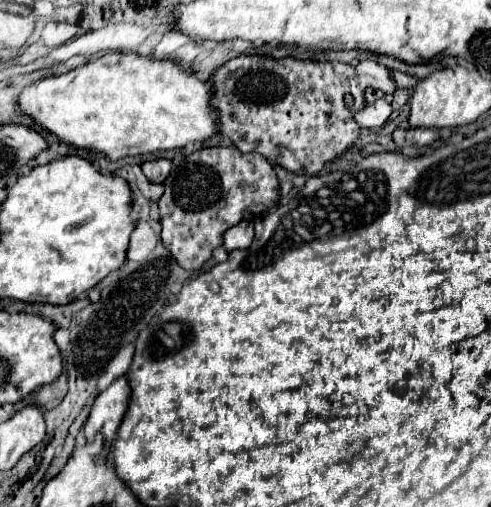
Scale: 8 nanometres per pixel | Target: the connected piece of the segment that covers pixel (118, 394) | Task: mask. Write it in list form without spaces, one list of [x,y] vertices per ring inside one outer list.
[[[125,375],[115,379],[103,393],[97,395],[91,407],[91,415],[85,423],[87,441],[91,441],[95,433],[101,433],[105,437],[105,445],[109,451],[111,441],[115,439],[115,433],[127,413],[129,397],[131,397],[131,387]]]

